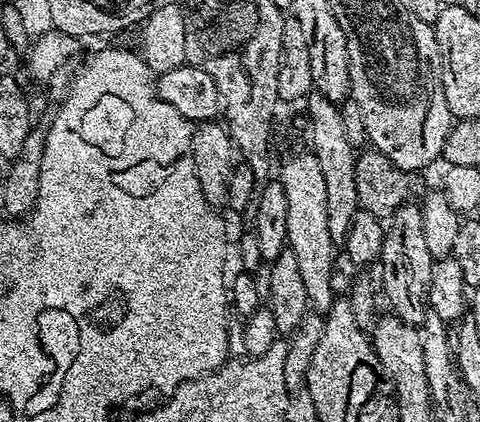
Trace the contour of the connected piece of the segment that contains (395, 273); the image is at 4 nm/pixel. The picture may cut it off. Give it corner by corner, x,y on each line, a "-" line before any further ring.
409,203
398,207
387,218
384,231
384,243
378,258
378,265
384,268
382,293
388,296
392,304
391,312
406,324
420,327
424,323
429,308
428,290
432,287
432,267
434,259
430,255
430,246
426,243
426,231
422,228
423,208
419,204

